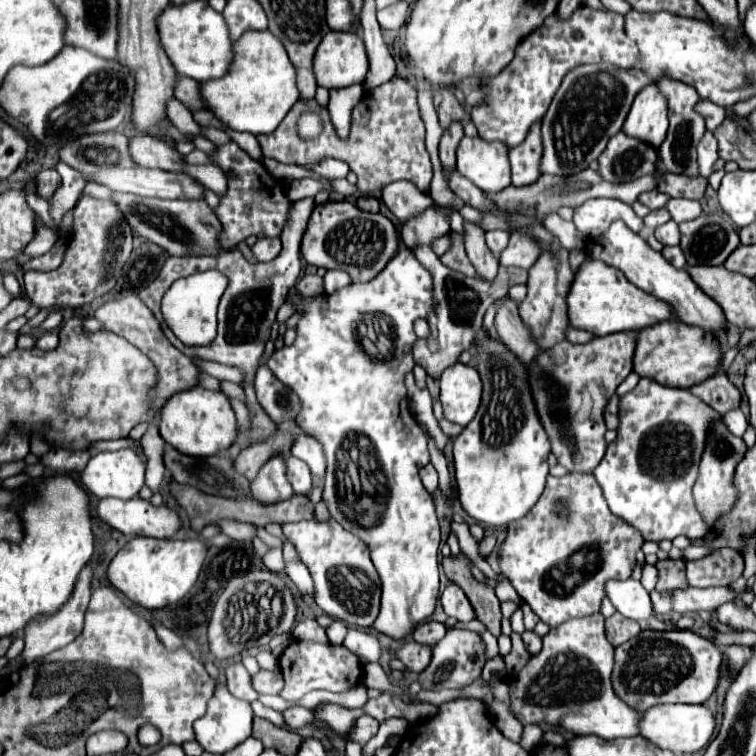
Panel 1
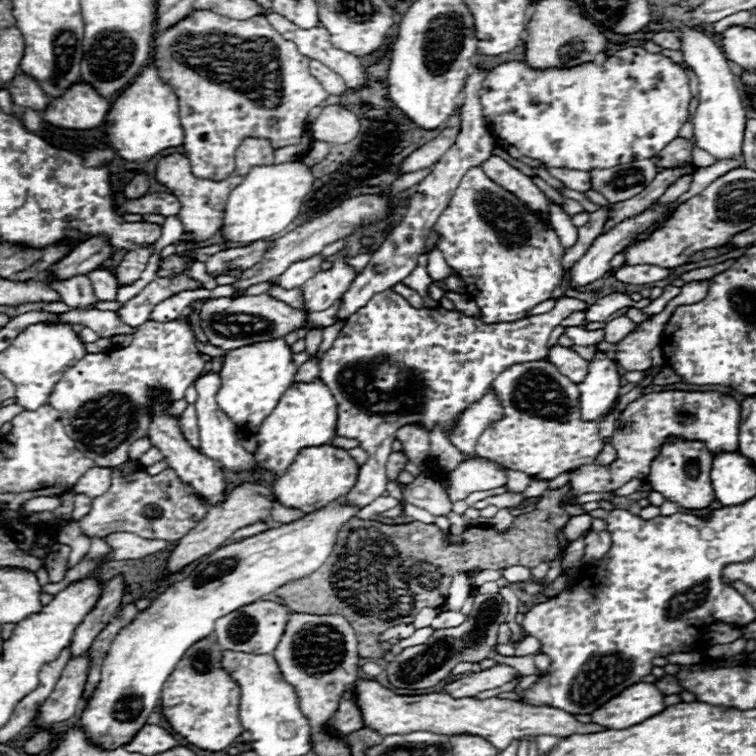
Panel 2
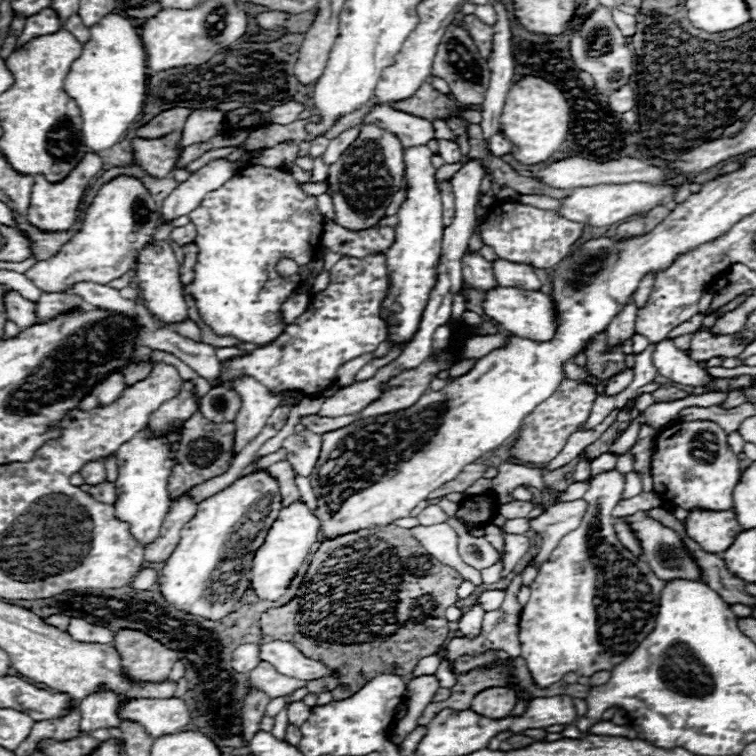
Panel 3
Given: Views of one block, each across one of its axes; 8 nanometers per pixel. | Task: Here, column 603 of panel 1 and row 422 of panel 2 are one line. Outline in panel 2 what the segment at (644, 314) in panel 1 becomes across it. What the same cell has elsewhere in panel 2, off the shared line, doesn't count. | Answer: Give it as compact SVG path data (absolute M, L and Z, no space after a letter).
M314 380L310 384L294 384L290 390L286 390L274 412L260 424L260 430L256 434L258 448L254 452L258 468L268 470L274 476L286 472L286 468L292 466L302 448L322 446L334 438L336 418L336 400L320 380Z

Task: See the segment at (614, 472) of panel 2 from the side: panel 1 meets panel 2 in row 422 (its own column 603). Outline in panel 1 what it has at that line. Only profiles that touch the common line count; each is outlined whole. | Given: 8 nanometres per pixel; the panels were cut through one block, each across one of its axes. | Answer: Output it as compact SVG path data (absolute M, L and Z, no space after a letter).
M604 616L574 618L542 636L542 650L510 680L510 712L526 724L554 724L572 734L596 734L604 740L638 734L640 714L616 698L610 682L614 646L604 634Z

